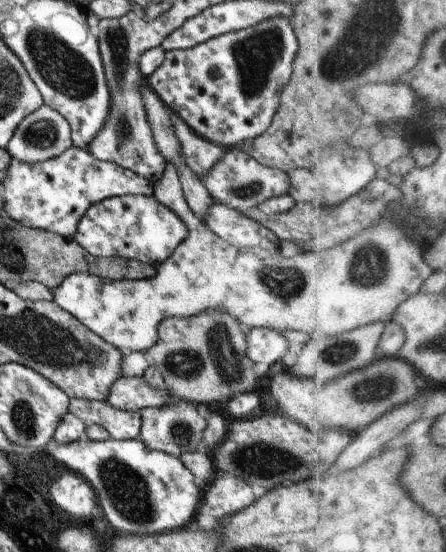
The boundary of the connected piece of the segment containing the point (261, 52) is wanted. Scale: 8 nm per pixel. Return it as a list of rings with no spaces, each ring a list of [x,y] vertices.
[[[264,20],[248,30],[225,33],[193,48],[166,51],[161,66],[147,76],[147,85],[196,135],[222,148],[250,142],[265,132],[273,122],[281,91],[292,77],[292,62],[297,54],[298,40],[288,20]]]

